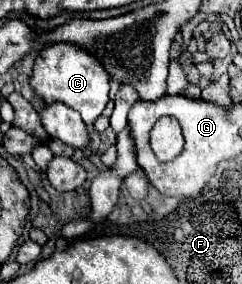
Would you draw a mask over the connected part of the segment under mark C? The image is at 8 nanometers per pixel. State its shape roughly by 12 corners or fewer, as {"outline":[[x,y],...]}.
{"outline":[[51,43],[31,85],[91,125],[109,101],[109,73],[75,43]]}

